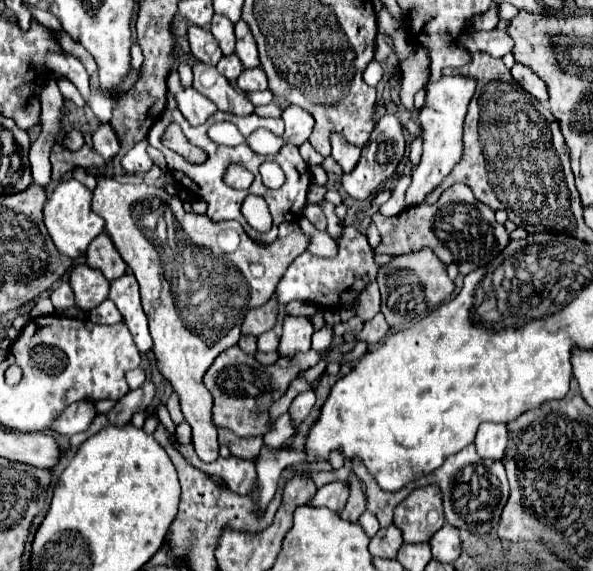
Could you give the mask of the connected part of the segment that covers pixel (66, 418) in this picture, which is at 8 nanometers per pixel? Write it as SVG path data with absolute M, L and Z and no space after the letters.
M81 399L79 403L69 405L63 415L51 425L57 433L61 435L75 435L81 431L87 431L91 419L95 419L97 409L95 409L95 401L93 399Z

